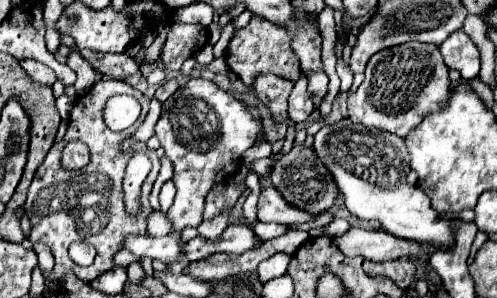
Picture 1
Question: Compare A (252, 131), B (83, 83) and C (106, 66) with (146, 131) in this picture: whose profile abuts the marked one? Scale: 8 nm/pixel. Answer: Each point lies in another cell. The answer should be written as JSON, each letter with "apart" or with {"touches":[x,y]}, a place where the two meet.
{"A":{"touches":[158,119]},"B":"apart","C":"apart"}

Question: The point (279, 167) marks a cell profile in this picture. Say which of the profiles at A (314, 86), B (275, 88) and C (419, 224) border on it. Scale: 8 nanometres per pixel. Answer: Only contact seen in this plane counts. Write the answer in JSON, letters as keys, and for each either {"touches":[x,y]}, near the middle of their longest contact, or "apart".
{"A":"apart","B":"apart","C":{"touches":[327,169]}}

